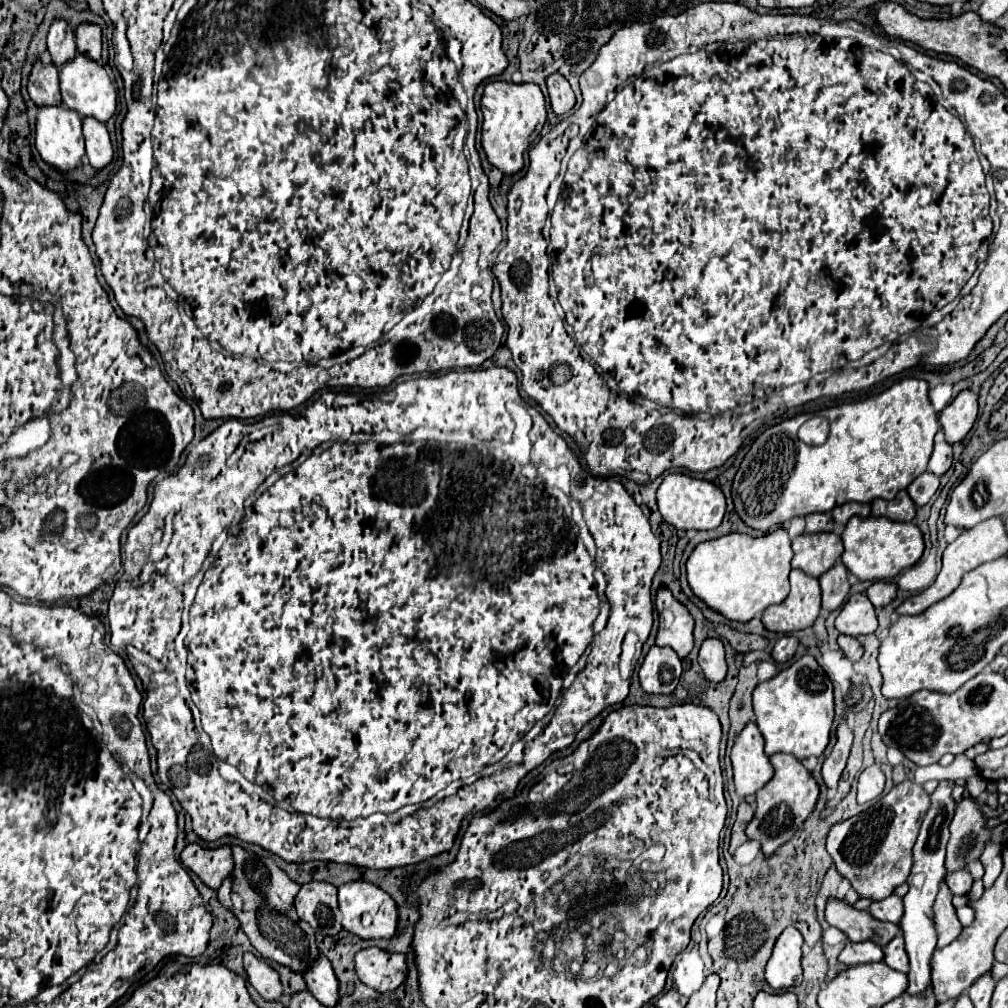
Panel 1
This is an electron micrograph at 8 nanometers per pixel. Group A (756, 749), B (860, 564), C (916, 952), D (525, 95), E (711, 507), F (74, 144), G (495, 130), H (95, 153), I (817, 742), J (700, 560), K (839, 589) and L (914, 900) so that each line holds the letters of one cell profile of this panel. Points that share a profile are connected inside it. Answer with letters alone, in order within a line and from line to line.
A
B
C L
D G
E
F
H
I
J
K

